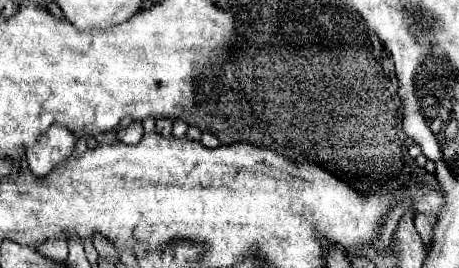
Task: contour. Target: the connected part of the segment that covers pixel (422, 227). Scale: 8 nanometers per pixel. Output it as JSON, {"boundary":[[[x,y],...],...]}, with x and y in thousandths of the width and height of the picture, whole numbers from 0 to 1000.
{"boundary":[[[917,795],[904,802],[904,854],[908,854],[908,869],[917,877],[926,922],[939,914],[939,862],[943,862],[948,825],[952,825],[948,802],[917,802]]]}

